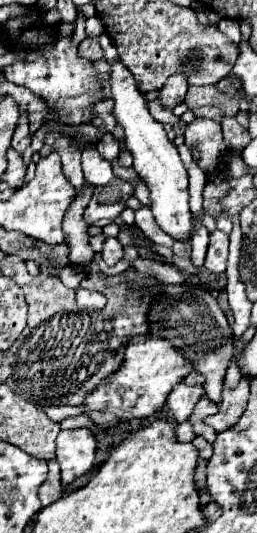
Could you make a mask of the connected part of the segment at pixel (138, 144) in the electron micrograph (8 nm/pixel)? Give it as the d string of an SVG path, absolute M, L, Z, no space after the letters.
M120 60L110 62L110 90L112 90L112 100L114 100L112 114L116 118L116 124L124 130L126 148L130 150L134 158L134 170L148 186L152 212L154 212L158 226L172 238L186 240L192 228L190 208L188 208L188 174L178 156L176 146L168 140L164 126L150 116L142 92L136 90L130 70Z

